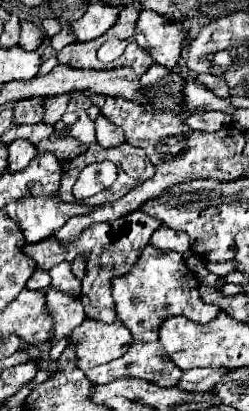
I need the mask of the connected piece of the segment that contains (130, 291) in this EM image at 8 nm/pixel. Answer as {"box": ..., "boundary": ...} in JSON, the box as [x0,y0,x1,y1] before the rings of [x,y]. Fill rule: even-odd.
{"box":[85,244,221,386],"boundary":[[[151,244],[143,250],[129,274],[113,278],[113,300],[117,306],[119,320],[131,330],[135,342],[131,344],[125,356],[105,366],[91,368],[91,372],[87,372],[85,376],[93,384],[107,384],[121,376],[133,376],[159,386],[177,386],[177,380],[181,380],[183,372],[181,368],[175,368],[171,360],[167,360],[167,352],[163,352],[163,346],[159,344],[159,324],[167,316],[187,316],[197,324],[209,324],[211,320],[215,320],[215,316],[221,314],[219,306],[205,304],[201,300],[199,280],[187,268],[183,256],[171,250],[157,250]]]}

